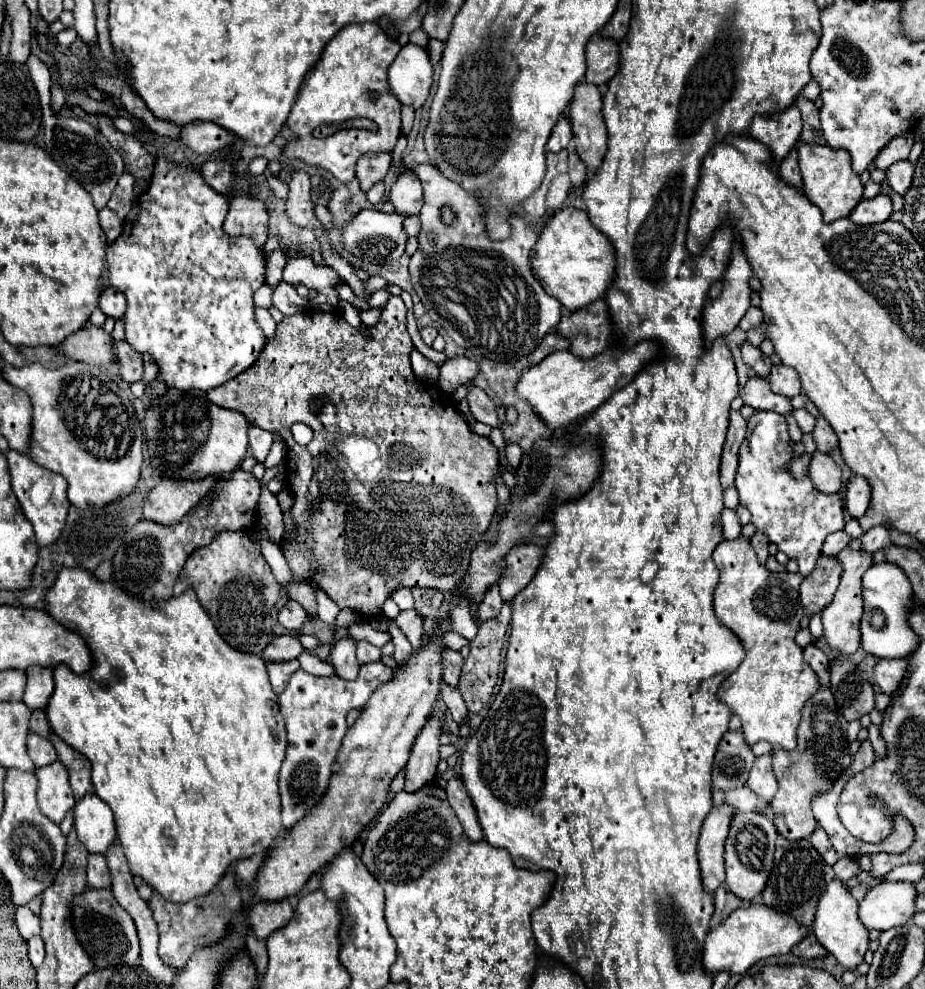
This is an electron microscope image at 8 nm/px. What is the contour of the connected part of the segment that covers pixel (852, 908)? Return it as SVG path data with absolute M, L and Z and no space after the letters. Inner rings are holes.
M835 879L829 883L825 895L819 899L815 923L813 923L813 933L817 941L831 955L835 955L835 959L847 969L855 969L863 961L863 955L869 945L869 931L865 931L865 927L861 927L861 921L857 919L857 905L859 903L851 895L851 891L845 887L845 883Z

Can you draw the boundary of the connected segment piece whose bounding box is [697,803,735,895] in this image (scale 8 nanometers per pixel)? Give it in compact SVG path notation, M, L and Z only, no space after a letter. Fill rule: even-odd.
M723 803L719 809L711 809L699 837L699 865L701 865L701 881L707 893L715 893L725 881L723 867L723 843L729 829L729 819L733 815L733 807Z

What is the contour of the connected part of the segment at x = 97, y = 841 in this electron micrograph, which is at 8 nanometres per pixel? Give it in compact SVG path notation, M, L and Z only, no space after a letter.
M87 793L77 801L73 809L73 827L89 853L105 853L117 837L111 807L95 793Z

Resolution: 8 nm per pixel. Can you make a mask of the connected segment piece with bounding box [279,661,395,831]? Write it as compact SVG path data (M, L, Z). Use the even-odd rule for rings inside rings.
M373 661L373 663L363 663L359 667L359 675L353 681L345 681L337 675L331 677L315 677L303 669L293 671L287 689L279 695L279 707L281 707L281 715L285 719L285 727L287 727L287 753L281 765L281 773L279 773L279 795L281 795L281 805L283 805L283 829L291 831L291 827L301 821L315 805L317 801L325 795L329 779L333 775L333 763L337 759L339 747L343 743L343 737L347 733L347 723L345 717L351 709L359 709L365 707L369 697L373 695L373 691L383 685L389 683L393 679L393 669L385 667L381 661Z

